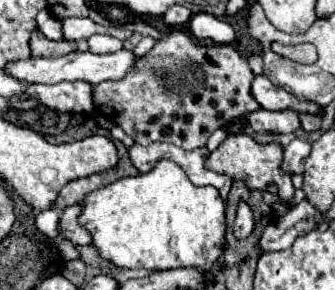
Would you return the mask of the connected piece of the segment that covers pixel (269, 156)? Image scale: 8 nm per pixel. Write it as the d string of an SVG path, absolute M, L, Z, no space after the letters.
M228 135L222 145L212 151L204 163L208 169L228 175L234 181L244 181L246 187L250 189L266 189L268 183L274 183L278 187L278 197L288 205L294 197L294 185L290 181L290 175L282 173L282 147L278 143L268 143L268 145L258 145L252 137L248 135Z

